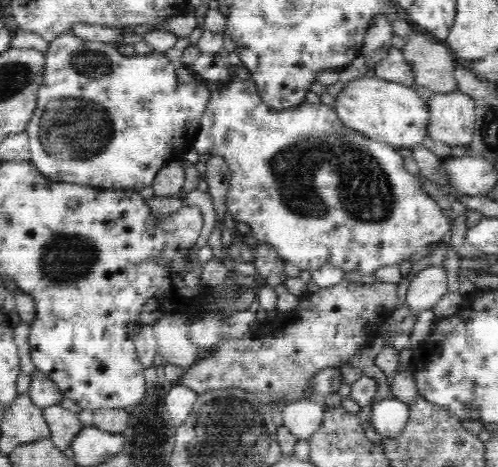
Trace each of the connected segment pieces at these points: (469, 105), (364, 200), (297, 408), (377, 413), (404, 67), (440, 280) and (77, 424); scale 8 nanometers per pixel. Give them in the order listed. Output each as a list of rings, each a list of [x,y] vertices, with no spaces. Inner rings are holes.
[[[459,90],[453,93],[432,93],[425,97],[429,105],[430,124],[428,140],[453,146],[468,146],[472,142],[475,125],[474,100]]]
[[[233,75],[228,83],[216,85],[216,90],[212,86],[210,102],[206,107],[206,112],[202,115],[198,138],[195,140],[193,148],[204,158],[211,155],[221,156],[232,171],[228,194],[226,194],[226,208],[233,220],[248,224],[251,228],[251,235],[256,240],[276,248],[278,256],[285,262],[290,262],[292,266],[299,268],[300,271],[308,270],[311,272],[324,266],[324,264],[331,264],[341,268],[344,272],[358,270],[361,274],[372,274],[384,266],[402,263],[429,244],[441,243],[444,234],[451,230],[450,223],[448,223],[448,219],[442,213],[438,203],[422,189],[416,175],[412,176],[404,170],[402,156],[396,152],[396,147],[386,142],[376,142],[365,134],[348,128],[341,123],[336,109],[322,102],[319,104],[302,103],[300,106],[286,111],[270,110],[270,107],[262,102],[262,98],[259,98],[254,83]]]
[[[320,395],[289,404],[282,412],[283,426],[288,428],[296,439],[308,441],[322,426],[325,408],[325,400]]]
[[[386,398],[375,404],[371,410],[371,424],[376,433],[384,436],[398,436],[408,422],[408,410],[398,398]]]
[[[389,46],[388,56],[376,61],[375,77],[387,81],[398,81],[404,85],[414,86],[415,84],[412,67],[404,56],[404,52]]]
[[[429,265],[418,272],[407,289],[404,304],[412,312],[432,309],[448,292],[448,274],[443,265]]]
[[[59,405],[44,407],[46,423],[50,428],[50,440],[62,451],[71,445],[72,439],[84,428],[78,414],[72,413]]]

